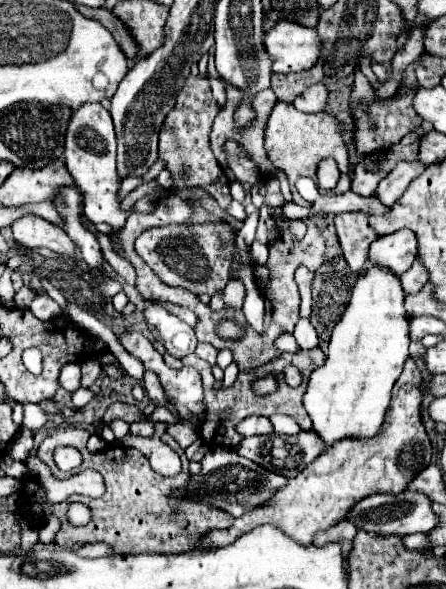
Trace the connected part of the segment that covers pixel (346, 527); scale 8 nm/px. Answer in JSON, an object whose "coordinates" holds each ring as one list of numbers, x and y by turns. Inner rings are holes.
{"coordinates":[[341,520,337,526,333,526,333,538,315,538,313,544,315,546,325,546,325,544,339,544,343,548,343,556,349,558,351,546,353,546,353,538,357,534,357,528,351,522]]}

